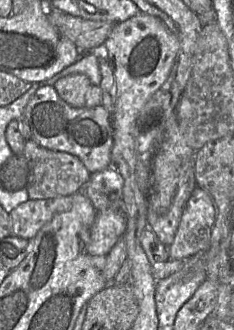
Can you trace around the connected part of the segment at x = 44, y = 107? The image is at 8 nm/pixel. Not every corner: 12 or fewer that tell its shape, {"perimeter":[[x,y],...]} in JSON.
{"perimeter":[[38,87],[22,118],[91,174],[113,167],[111,115]]}

